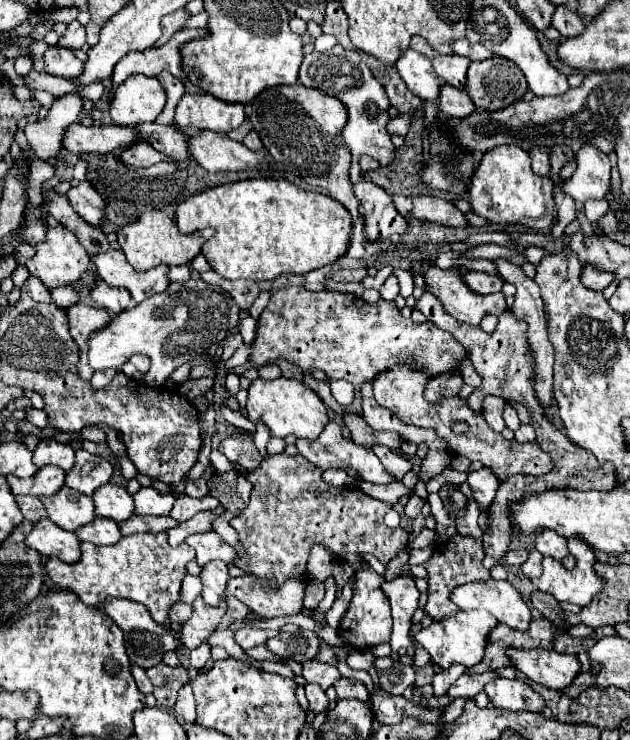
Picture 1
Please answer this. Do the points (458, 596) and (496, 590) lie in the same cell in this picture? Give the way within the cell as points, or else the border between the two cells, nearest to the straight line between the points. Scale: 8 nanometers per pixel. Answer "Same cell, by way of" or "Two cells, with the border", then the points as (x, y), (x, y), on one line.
Same cell, by way of (476, 588)

